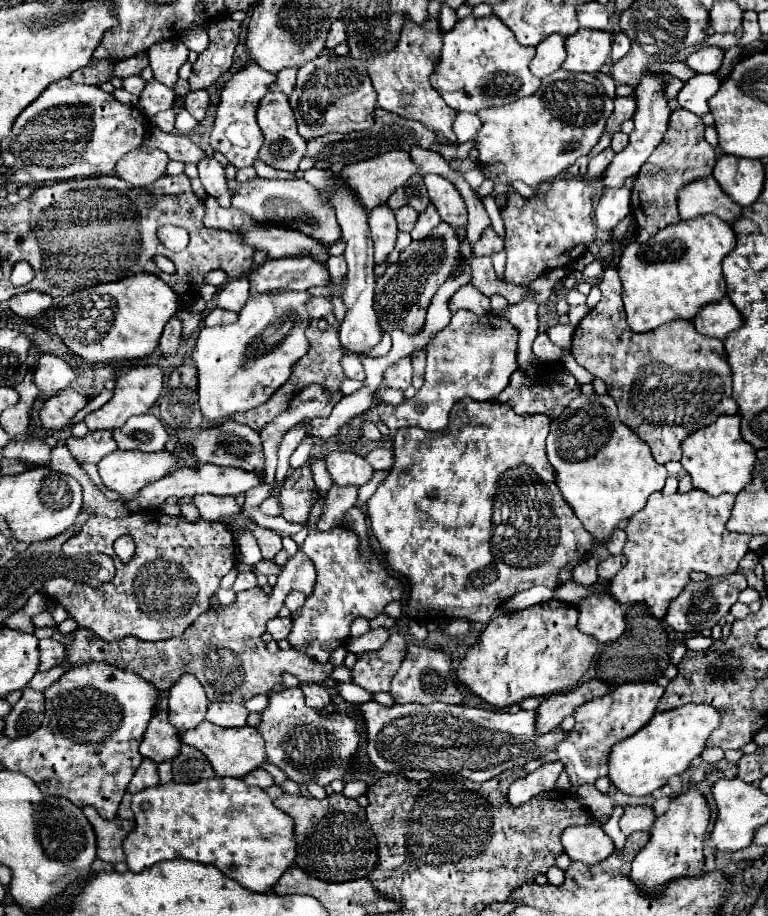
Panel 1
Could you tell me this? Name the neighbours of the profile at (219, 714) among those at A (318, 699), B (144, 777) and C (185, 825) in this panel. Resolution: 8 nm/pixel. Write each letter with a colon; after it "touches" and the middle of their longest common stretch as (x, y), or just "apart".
A: apart
B: apart
C: apart

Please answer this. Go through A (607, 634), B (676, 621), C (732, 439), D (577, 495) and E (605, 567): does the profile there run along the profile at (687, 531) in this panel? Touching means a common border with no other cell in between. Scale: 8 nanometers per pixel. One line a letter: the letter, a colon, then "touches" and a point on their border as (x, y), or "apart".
A: touches (615, 599)
B: touches (673, 597)
C: touches (713, 495)
D: touches (644, 504)
E: touches (620, 568)

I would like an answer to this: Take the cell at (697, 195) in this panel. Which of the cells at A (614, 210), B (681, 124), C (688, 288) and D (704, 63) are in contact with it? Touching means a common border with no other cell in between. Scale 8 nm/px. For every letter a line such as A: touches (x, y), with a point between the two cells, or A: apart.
A: apart
B: touches (683, 187)
C: touches (705, 215)
D: apart

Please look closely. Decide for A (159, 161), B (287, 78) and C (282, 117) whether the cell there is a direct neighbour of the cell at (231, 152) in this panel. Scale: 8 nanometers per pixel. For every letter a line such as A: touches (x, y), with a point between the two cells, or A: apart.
A: apart
B: touches (271, 83)
C: touches (258, 125)

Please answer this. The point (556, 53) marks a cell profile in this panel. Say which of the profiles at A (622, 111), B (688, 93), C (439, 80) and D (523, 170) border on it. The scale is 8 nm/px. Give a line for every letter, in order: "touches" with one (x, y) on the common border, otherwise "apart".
A: apart
B: apart
C: touches (530, 68)
D: touches (551, 73)

